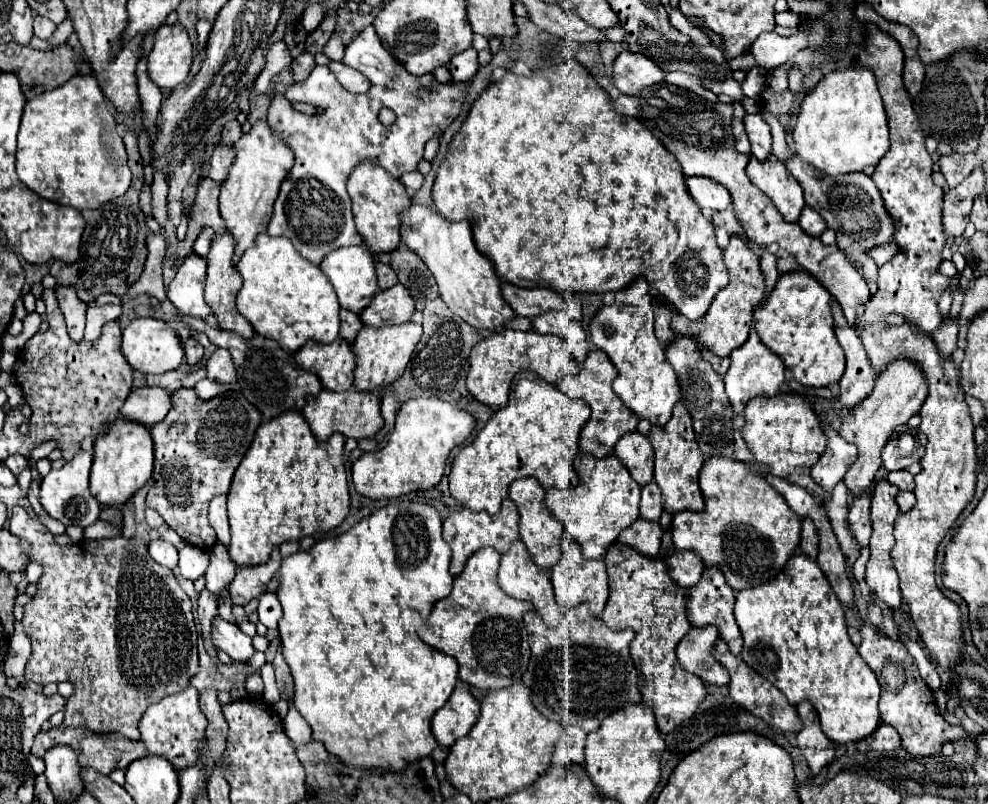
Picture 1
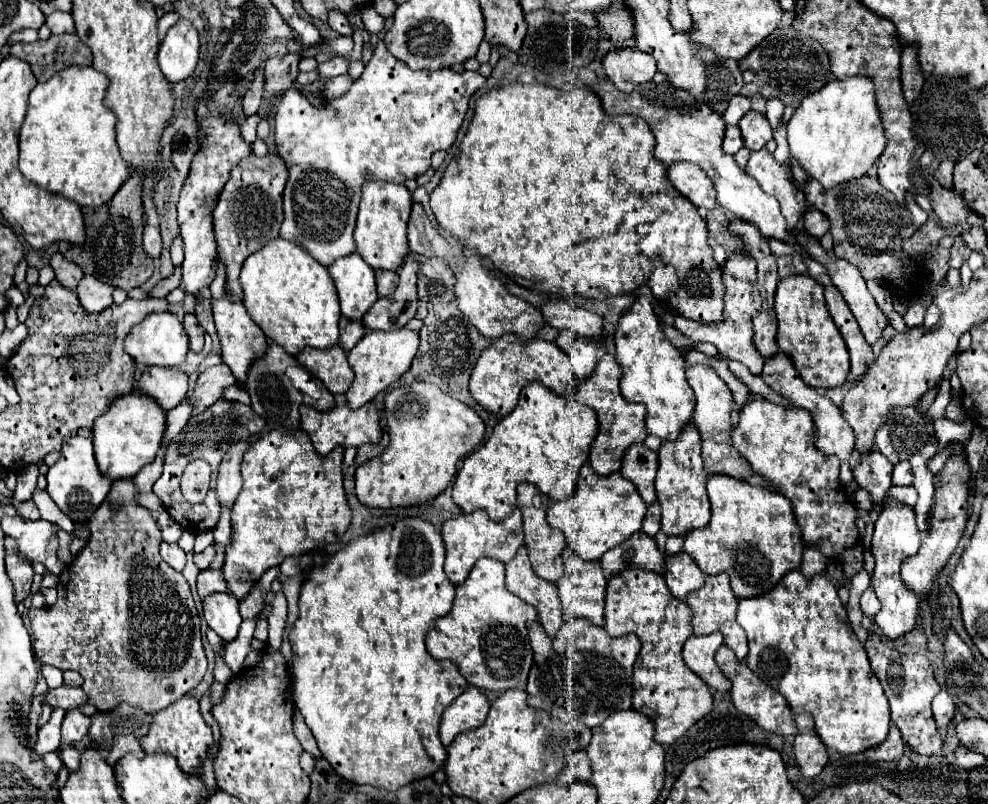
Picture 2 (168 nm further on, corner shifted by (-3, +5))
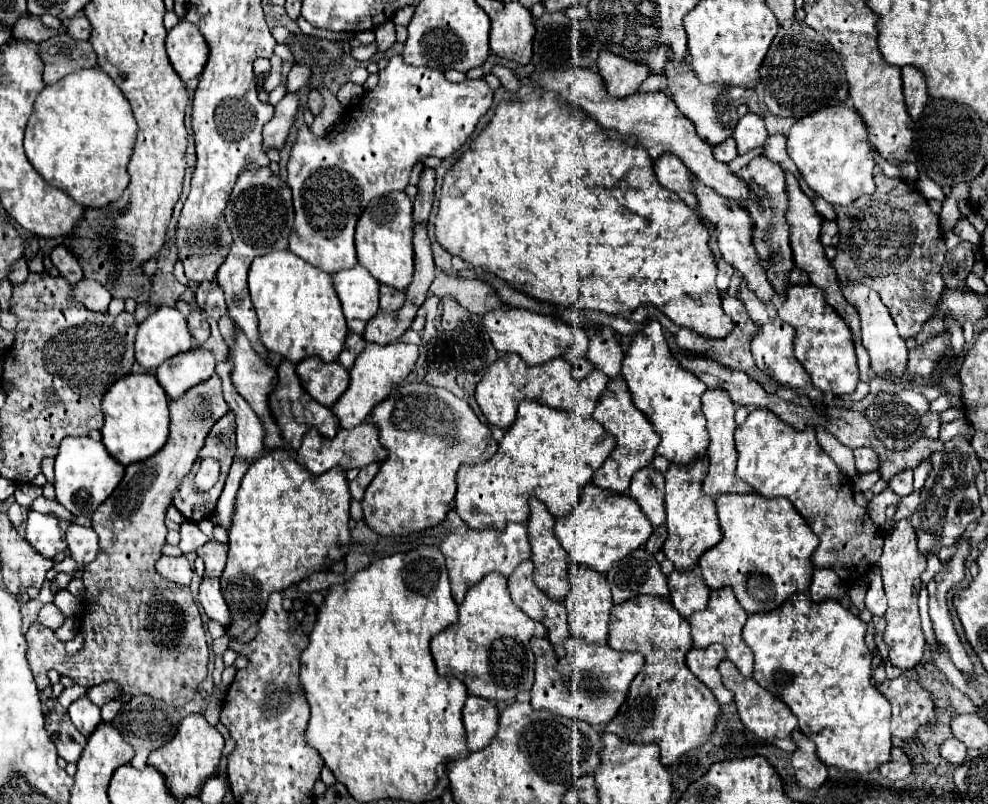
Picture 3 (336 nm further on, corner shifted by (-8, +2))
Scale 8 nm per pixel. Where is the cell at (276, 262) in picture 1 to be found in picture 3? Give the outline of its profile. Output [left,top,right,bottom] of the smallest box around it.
[249,249,349,363]

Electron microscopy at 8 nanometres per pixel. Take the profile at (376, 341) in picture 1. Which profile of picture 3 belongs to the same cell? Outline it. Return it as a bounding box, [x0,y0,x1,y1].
[331,341,419,429]

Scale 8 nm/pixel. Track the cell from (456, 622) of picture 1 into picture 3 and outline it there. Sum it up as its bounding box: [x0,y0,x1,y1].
[431,571,545,701]

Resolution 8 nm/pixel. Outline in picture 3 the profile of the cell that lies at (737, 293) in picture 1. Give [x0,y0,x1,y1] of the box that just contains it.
[675,273,777,393]

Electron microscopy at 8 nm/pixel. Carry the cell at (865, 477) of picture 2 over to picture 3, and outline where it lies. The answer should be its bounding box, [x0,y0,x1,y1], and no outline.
[855,449,879,475]

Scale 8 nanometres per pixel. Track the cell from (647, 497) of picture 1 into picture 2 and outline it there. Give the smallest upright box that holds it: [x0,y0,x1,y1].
[642,502,660,538]

